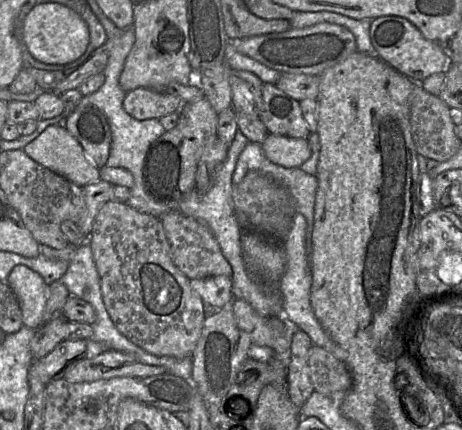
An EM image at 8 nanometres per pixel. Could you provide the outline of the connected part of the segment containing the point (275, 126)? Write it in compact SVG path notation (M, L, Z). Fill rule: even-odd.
M272 83L262 84L262 98L260 119L268 134L307 139L310 129L303 117L299 101Z

